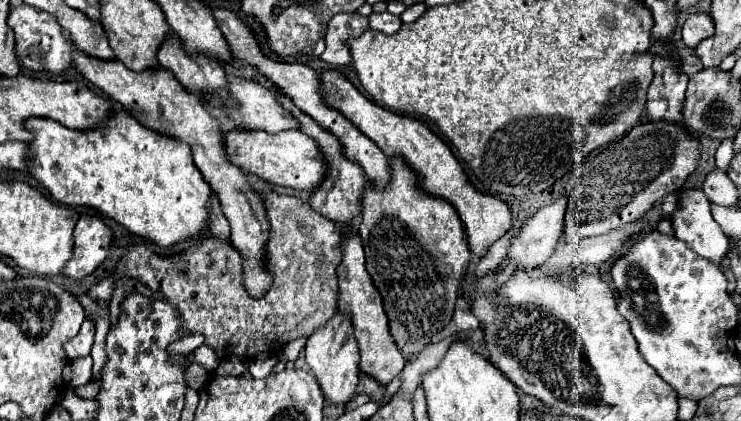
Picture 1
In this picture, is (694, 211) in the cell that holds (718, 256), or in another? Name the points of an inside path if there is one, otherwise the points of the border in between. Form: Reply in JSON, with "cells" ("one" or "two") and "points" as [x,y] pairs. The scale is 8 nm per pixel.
{"cells":"one","points":[[706,233]]}

